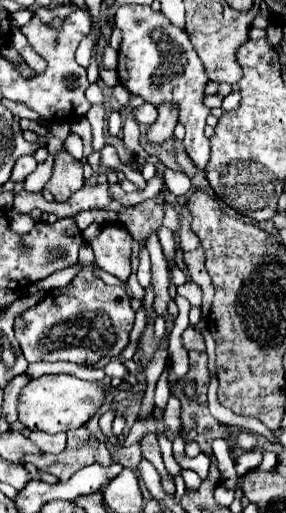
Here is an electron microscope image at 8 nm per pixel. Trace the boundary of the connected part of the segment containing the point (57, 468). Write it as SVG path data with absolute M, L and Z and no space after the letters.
M85 426L67 432L67 448L53 456L53 454L41 454L33 458L33 464L41 472L51 472L59 480L71 478L77 470L89 464L101 464L109 466L111 464L111 452L107 442L91 442L89 430Z

